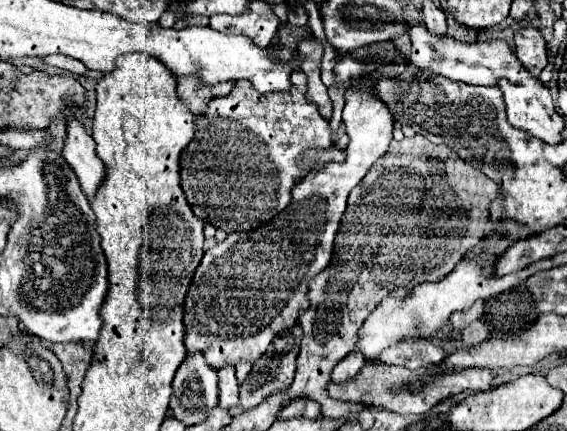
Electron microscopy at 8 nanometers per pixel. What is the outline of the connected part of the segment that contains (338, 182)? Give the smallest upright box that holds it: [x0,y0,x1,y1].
[184,75,394,369]

